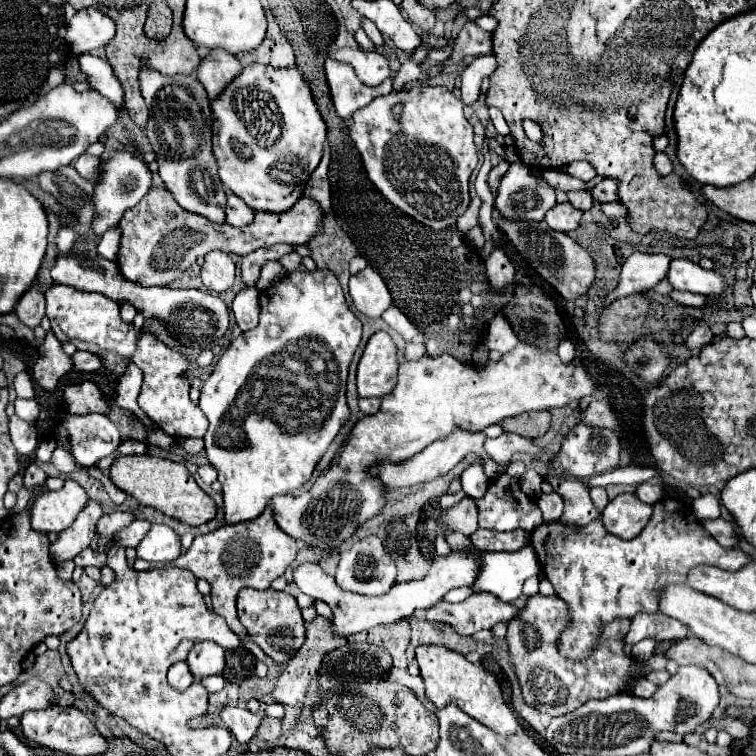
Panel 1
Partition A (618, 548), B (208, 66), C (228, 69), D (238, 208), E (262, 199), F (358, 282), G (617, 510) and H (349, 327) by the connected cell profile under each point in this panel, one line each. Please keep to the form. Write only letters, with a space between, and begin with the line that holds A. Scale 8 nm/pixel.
A
B C
D
E
F
G
H

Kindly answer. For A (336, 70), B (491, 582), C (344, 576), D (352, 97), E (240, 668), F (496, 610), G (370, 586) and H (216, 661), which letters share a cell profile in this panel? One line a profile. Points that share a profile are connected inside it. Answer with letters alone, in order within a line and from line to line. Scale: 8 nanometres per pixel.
A D
B
C G
E
F
H

